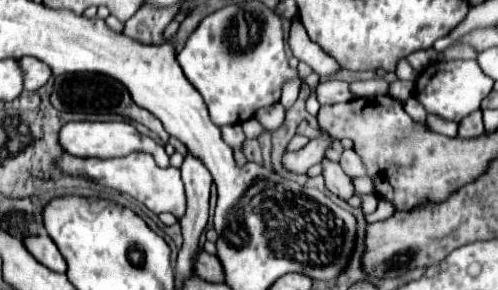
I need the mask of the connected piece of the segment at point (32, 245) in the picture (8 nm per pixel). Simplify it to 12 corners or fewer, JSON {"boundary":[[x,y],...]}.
{"boundary":[[48,234],[24,246],[46,268],[66,274],[64,256]]}

